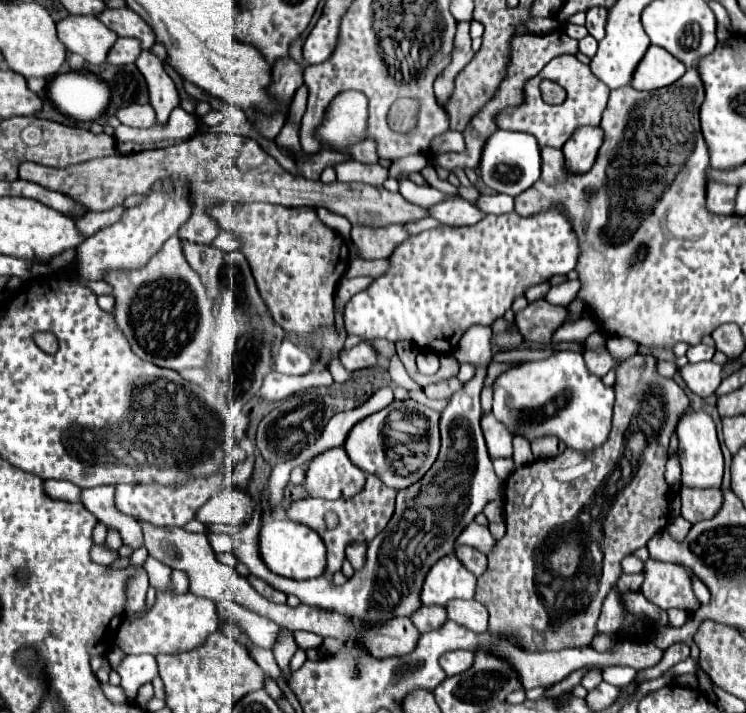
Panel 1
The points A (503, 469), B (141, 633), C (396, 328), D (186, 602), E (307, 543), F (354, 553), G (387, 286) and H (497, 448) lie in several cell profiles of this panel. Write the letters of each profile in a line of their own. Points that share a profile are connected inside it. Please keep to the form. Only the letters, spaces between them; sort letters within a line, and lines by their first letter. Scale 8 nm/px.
A
B D
C G
E
F
H

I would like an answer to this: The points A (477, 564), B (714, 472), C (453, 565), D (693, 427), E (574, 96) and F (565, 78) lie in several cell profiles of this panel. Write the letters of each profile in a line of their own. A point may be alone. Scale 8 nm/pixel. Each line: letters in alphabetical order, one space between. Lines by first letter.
A
B D
C
E F

